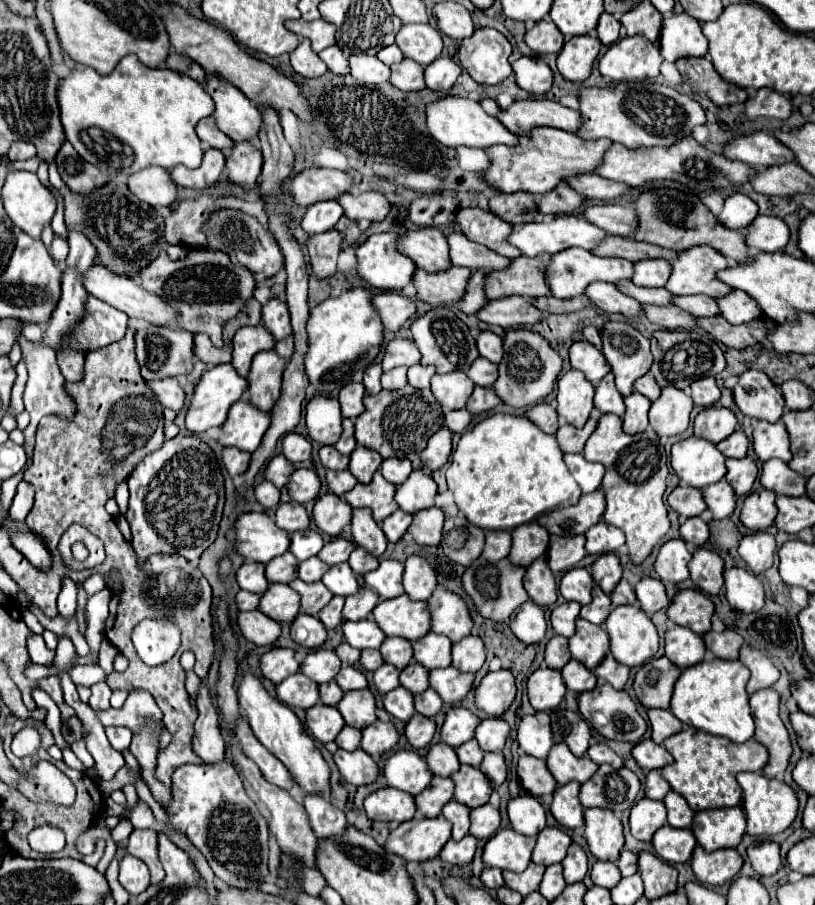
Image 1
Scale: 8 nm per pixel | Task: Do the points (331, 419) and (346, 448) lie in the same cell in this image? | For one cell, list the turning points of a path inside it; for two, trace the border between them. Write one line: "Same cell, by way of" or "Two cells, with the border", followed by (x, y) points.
Two cells, with the border (335, 446), (336, 443), (340, 440), (342, 434), (343, 418)

